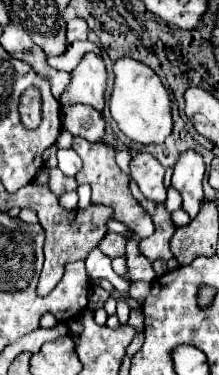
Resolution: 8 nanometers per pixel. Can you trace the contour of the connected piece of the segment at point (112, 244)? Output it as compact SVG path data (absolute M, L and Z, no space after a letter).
M108 233L104 243L100 243L98 249L102 253L106 253L108 257L112 257L112 259L114 257L124 257L126 255L126 241L120 235L116 235L116 233Z

